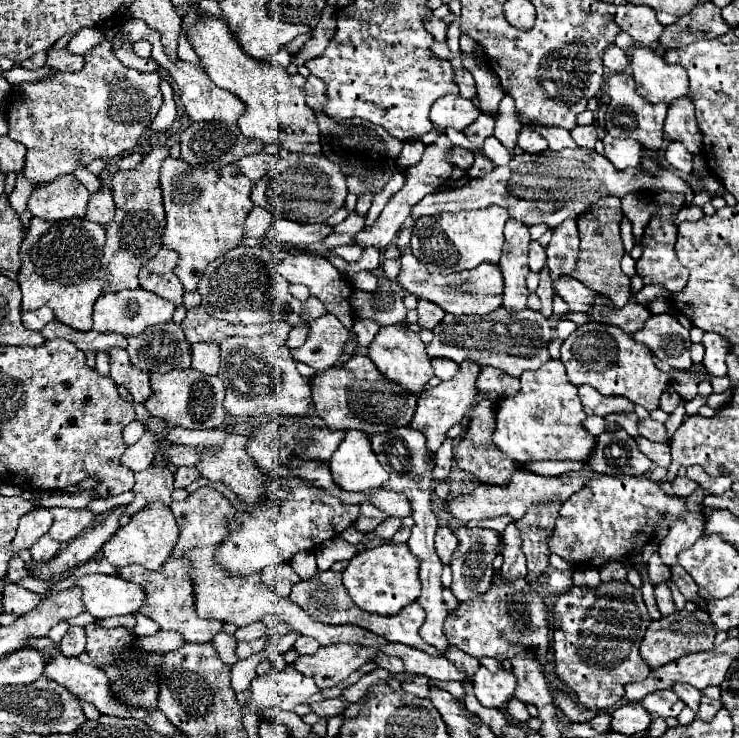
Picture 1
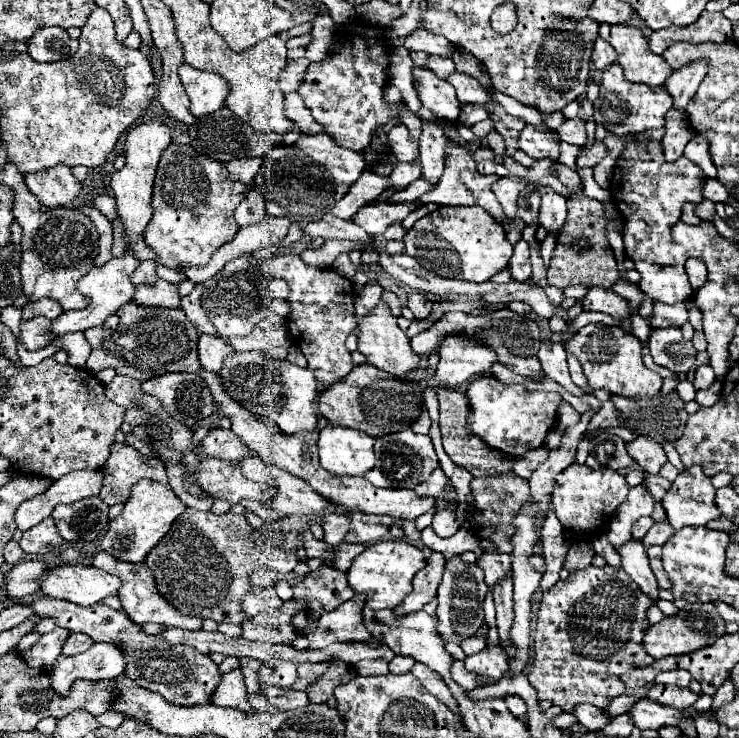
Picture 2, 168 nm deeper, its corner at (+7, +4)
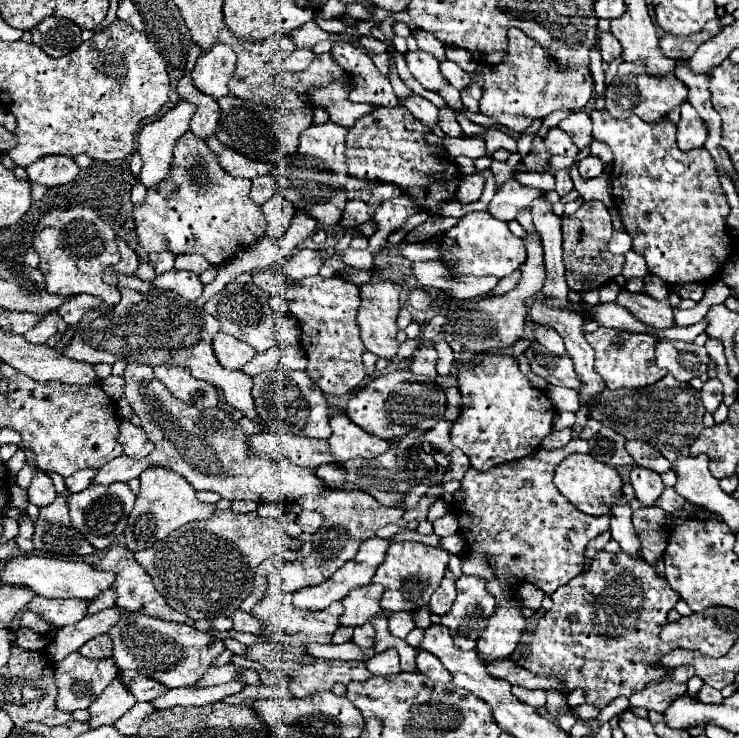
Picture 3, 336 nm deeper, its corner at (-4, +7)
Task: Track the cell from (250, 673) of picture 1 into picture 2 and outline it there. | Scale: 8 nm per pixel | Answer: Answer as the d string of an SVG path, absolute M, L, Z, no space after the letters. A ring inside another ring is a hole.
M239 668L223 674L221 684L217 686L217 690L211 696L211 704L241 708L243 712L253 712L253 708L247 702L247 688L243 684L243 674Z

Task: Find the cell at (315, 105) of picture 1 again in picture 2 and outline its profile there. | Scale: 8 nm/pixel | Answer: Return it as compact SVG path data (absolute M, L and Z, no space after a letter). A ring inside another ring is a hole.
M297 58L297 60L289 62L287 68L283 68L283 72L279 76L279 88L283 92L295 92L297 84L301 84L301 80L305 76L307 66L309 66L307 58Z

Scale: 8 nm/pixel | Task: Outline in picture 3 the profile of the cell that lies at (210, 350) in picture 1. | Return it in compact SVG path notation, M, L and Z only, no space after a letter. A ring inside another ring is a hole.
M216 335L214 337L214 353L222 367L226 369L242 369L246 363L252 361L256 351L252 347L232 335Z

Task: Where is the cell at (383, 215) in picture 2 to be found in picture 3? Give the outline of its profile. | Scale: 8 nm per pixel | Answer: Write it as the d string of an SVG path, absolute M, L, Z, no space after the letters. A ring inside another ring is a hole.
M348 201L346 207L344 207L344 215L340 221L344 221L344 225L352 225L352 227L358 227L366 221L374 219L374 213L372 213L372 205L364 203L364 201Z

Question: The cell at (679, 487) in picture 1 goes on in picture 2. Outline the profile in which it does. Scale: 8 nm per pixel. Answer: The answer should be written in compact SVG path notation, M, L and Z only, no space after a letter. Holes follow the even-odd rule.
M643 474L643 486L647 488L647 492L649 492L649 496L655 500L655 502L659 502L661 498L663 498L663 494L669 490L669 486L671 486L671 482L669 480L665 480L663 476L651 476L651 474Z

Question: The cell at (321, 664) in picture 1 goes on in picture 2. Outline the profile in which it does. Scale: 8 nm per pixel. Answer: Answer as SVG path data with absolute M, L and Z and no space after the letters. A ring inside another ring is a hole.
M355 594L351 600L337 606L333 612L327 612L319 618L317 630L309 634L311 648L323 648L333 642L355 642L369 640L371 634L363 624L365 596Z

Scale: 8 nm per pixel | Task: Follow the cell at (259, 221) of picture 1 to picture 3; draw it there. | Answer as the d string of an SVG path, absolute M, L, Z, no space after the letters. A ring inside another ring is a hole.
M264 175L264 177L256 177L252 181L252 191L250 191L250 199L262 207L272 195L276 193L276 181L272 175Z

